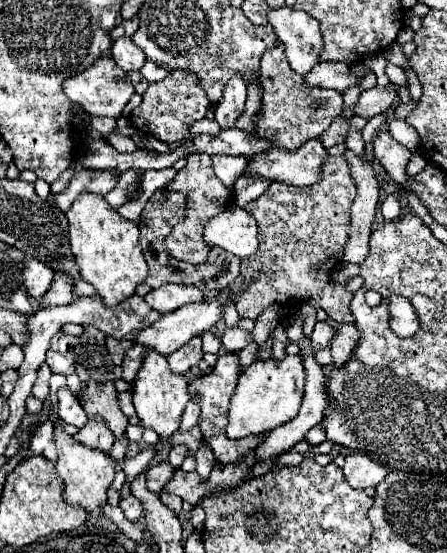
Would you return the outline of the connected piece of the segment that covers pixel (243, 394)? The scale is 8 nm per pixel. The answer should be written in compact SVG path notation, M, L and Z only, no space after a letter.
M286 355L284 359L256 359L238 379L236 391L230 399L230 413L228 413L228 439L242 439L248 435L268 433L282 423L288 423L298 415L298 407L302 403L302 387L304 387L304 365L300 355Z

